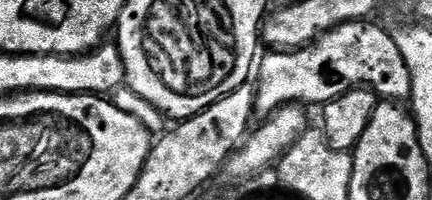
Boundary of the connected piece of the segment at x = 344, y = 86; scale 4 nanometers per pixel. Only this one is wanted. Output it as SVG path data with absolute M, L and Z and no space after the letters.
M370 19L349 21L323 33L302 49L267 52L267 57L263 56L256 65L255 110L269 115L295 103L321 107L359 87L371 89L388 101L405 102L412 91L408 63L404 63L404 55L396 47L393 32L372 22Z

